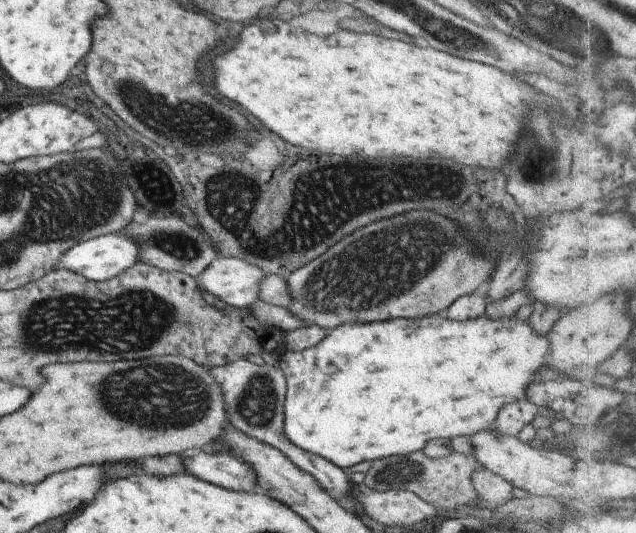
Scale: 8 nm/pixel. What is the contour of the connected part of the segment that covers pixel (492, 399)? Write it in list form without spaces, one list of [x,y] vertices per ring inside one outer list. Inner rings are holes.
[[[434,313],[432,317],[421,317],[416,320],[406,318],[394,318],[391,320],[378,320],[364,322],[363,324],[352,322],[337,325],[329,329],[322,341],[302,351],[284,351],[280,355],[279,369],[282,370],[285,379],[285,400],[283,403],[283,432],[288,441],[297,445],[305,452],[315,453],[325,460],[331,461],[340,469],[352,467],[360,461],[372,461],[388,456],[403,456],[404,454],[421,450],[426,441],[430,439],[452,439],[458,436],[474,435],[491,428],[502,406],[516,400],[524,400],[526,387],[534,381],[534,375],[538,369],[546,367],[546,353],[548,353],[548,339],[540,337],[532,327],[528,327],[526,321],[514,319],[514,317],[500,317],[500,319],[488,319],[488,317],[476,317],[466,321],[450,321]]]

